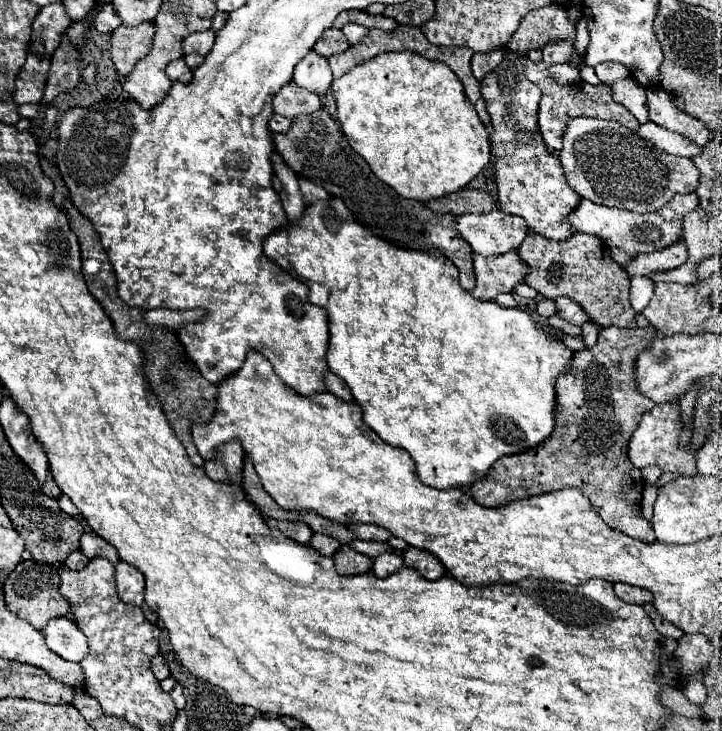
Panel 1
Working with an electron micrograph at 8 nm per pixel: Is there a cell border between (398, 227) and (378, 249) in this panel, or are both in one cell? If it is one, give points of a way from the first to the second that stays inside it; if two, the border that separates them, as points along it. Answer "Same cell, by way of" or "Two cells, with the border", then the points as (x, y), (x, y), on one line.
Two cells, with the border (330, 197), (336, 196), (341, 198), (361, 226), (364, 226), (375, 236), (395, 246), (415, 250), (441, 250), (458, 268), (459, 279)

